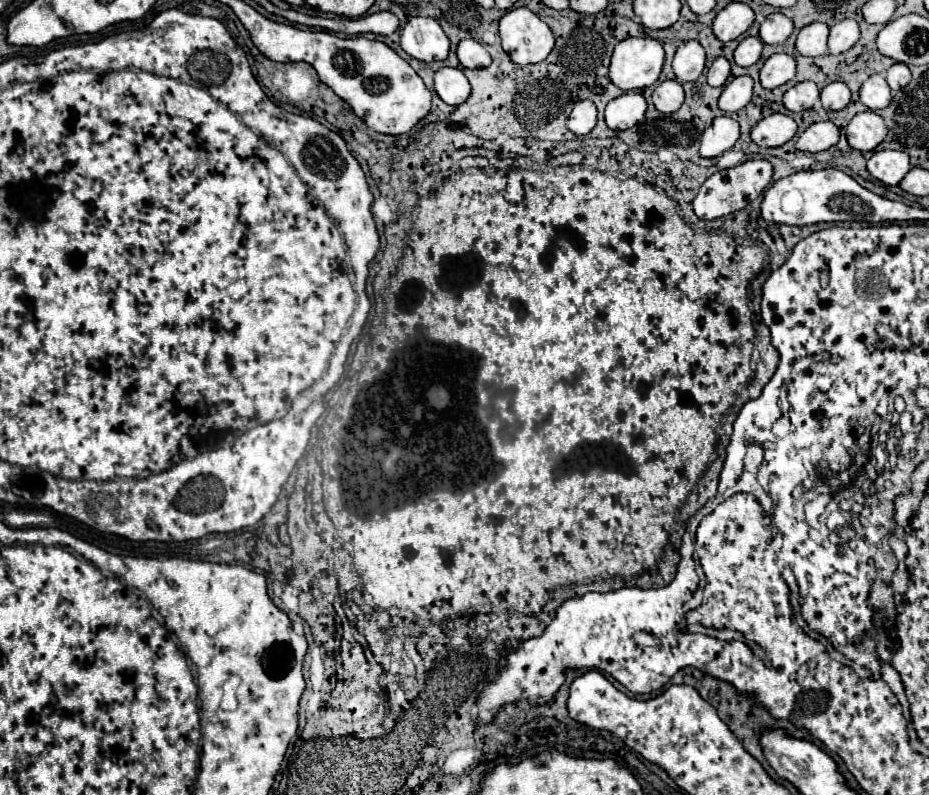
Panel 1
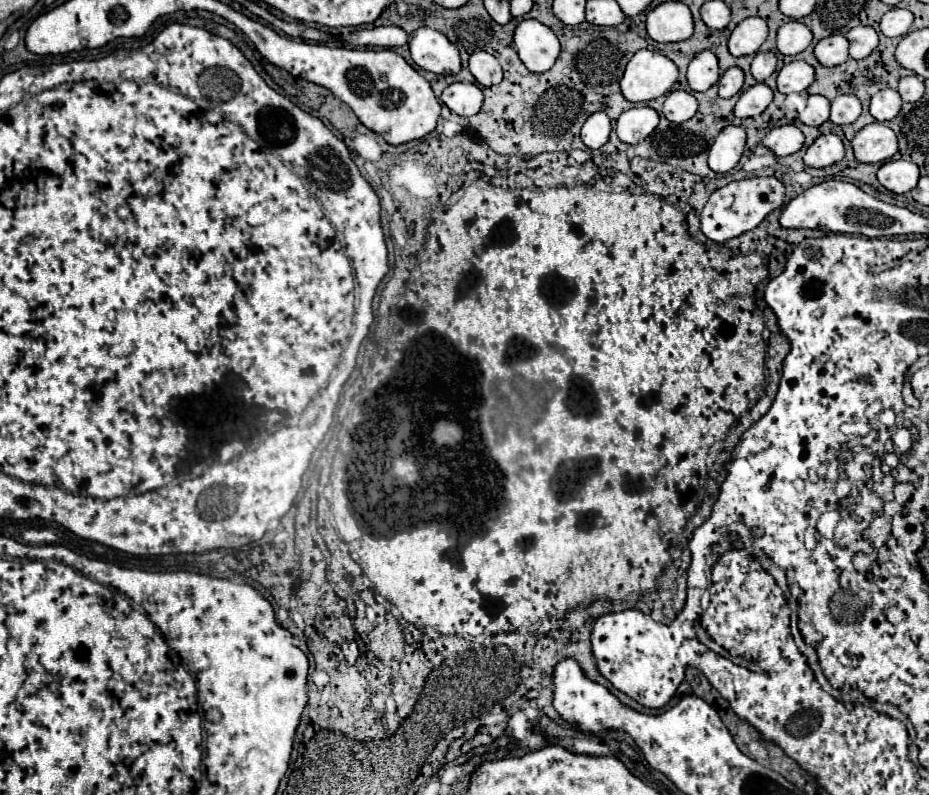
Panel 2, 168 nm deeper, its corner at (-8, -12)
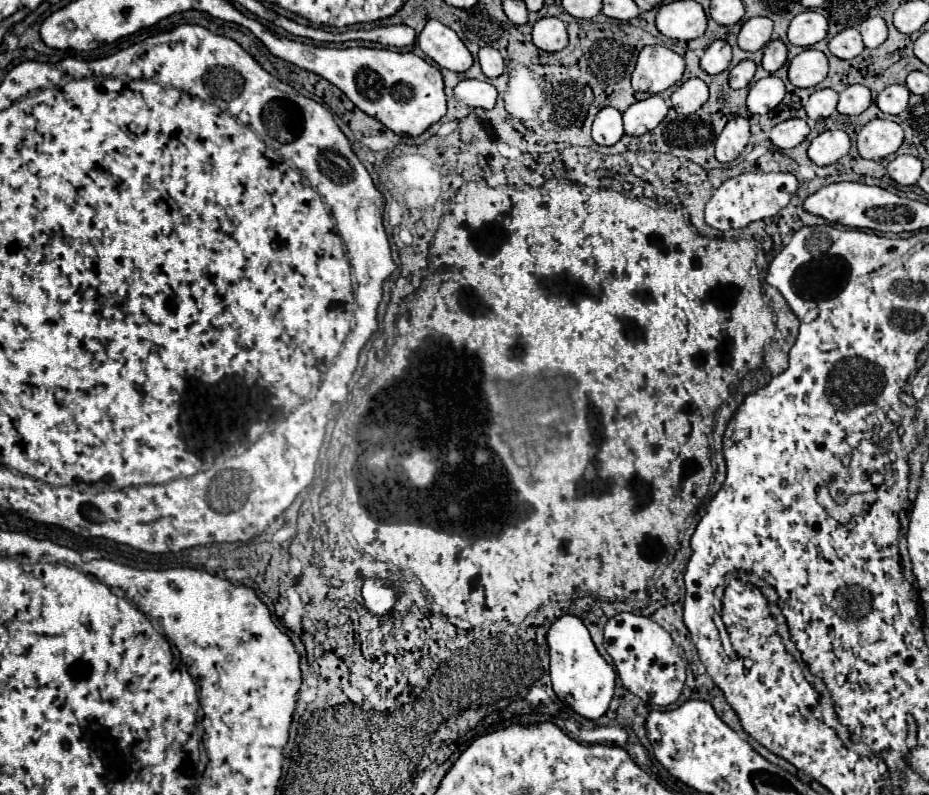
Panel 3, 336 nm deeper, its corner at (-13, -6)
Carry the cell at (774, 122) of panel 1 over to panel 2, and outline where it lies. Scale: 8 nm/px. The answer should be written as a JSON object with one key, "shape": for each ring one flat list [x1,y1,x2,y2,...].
{"shape":[[779,126,779,128,773,128,763,138,761,144,773,150,777,156,789,156,799,152,803,148,803,142,805,142,805,136,797,126]]}

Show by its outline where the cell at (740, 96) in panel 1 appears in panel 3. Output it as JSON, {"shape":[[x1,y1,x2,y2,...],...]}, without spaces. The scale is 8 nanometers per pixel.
{"shape":[[768,76,768,78,758,80,750,88,746,106,748,106,750,114,766,114,784,100,784,94,786,94,784,82,776,76]]}

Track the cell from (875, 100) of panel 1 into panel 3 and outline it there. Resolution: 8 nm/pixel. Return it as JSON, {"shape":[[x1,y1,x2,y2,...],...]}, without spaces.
{"shape":[[888,86,878,94,876,106,884,114,900,114,908,106,908,96,910,96,910,90,906,86]]}

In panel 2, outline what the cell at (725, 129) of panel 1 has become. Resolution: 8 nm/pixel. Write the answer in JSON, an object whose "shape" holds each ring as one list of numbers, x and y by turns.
{"shape":[[725,126,709,150,709,168,725,174,735,168,745,150,745,130,739,126]]}

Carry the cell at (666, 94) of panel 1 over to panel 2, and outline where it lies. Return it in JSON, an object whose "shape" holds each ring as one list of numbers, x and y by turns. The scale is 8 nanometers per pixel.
{"shape":[[675,90,667,94,667,100,663,104,663,114,669,122,685,122,693,118,697,112,697,98,691,92,685,90]]}

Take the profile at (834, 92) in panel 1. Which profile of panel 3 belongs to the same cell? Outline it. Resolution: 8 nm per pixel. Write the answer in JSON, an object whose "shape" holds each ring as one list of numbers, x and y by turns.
{"shape":[[854,84,850,88,846,88,842,94,840,94,840,102,838,102,838,112,840,114,846,114,846,116,858,116,862,114,872,102,872,96,870,96,870,90,866,86,860,86,860,84]]}

